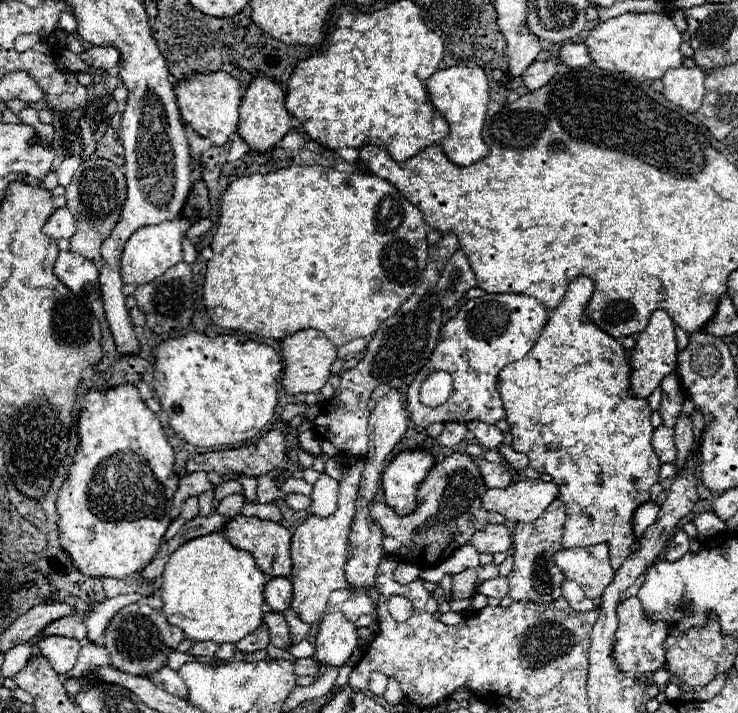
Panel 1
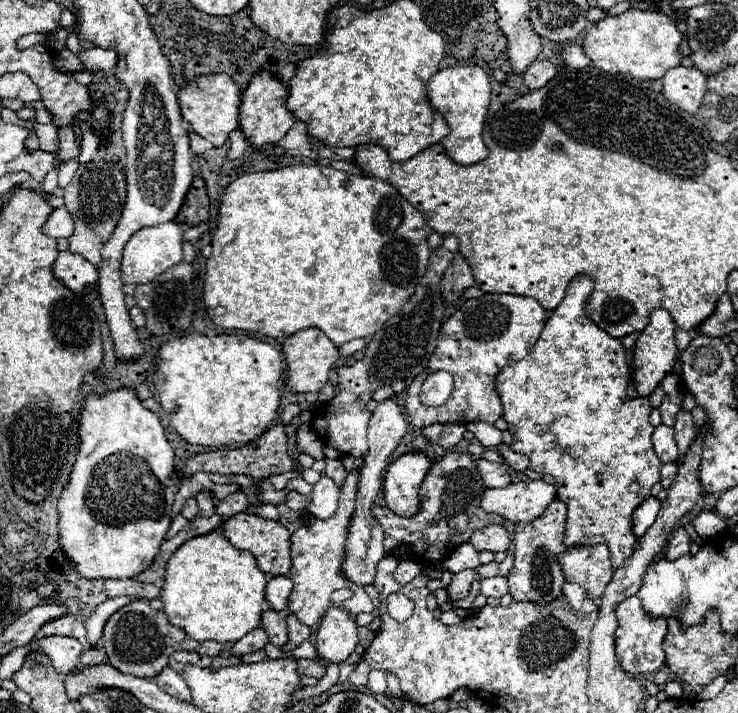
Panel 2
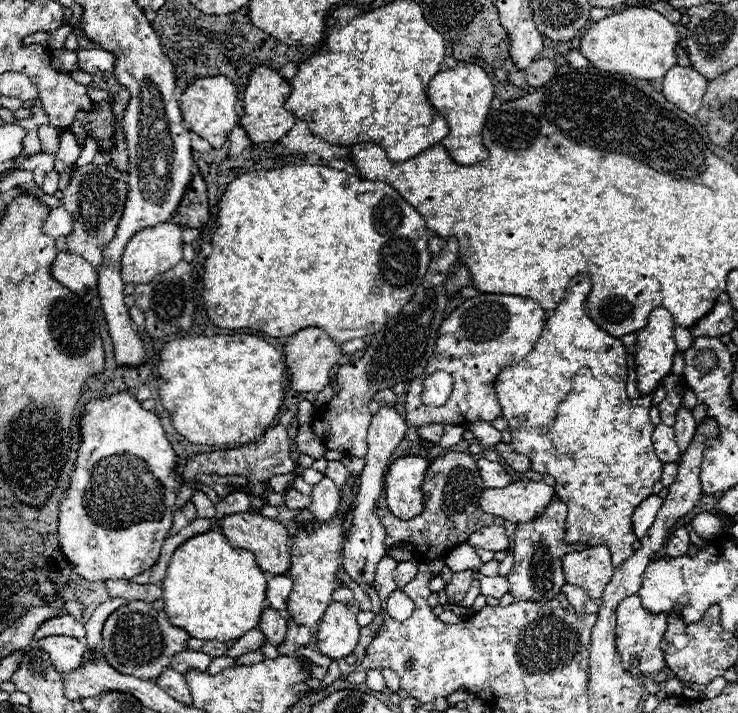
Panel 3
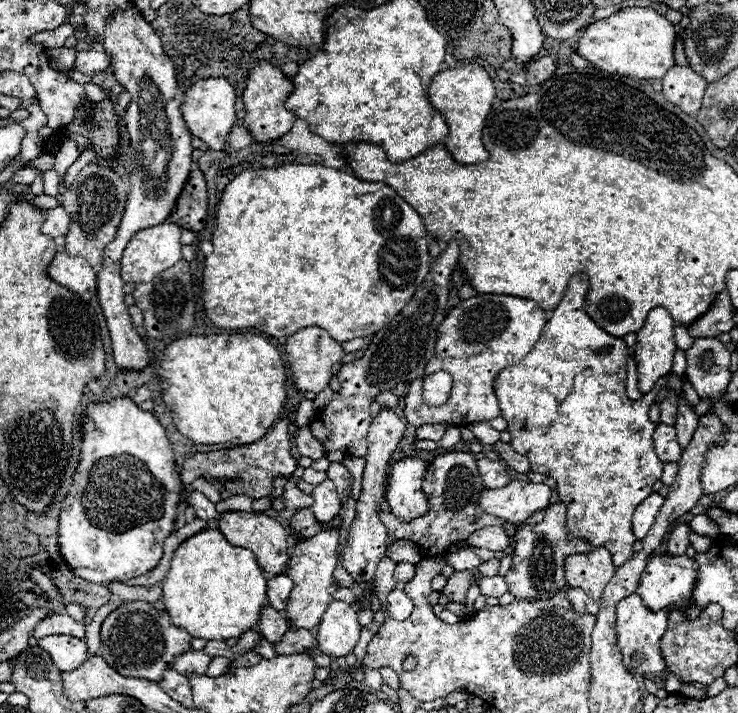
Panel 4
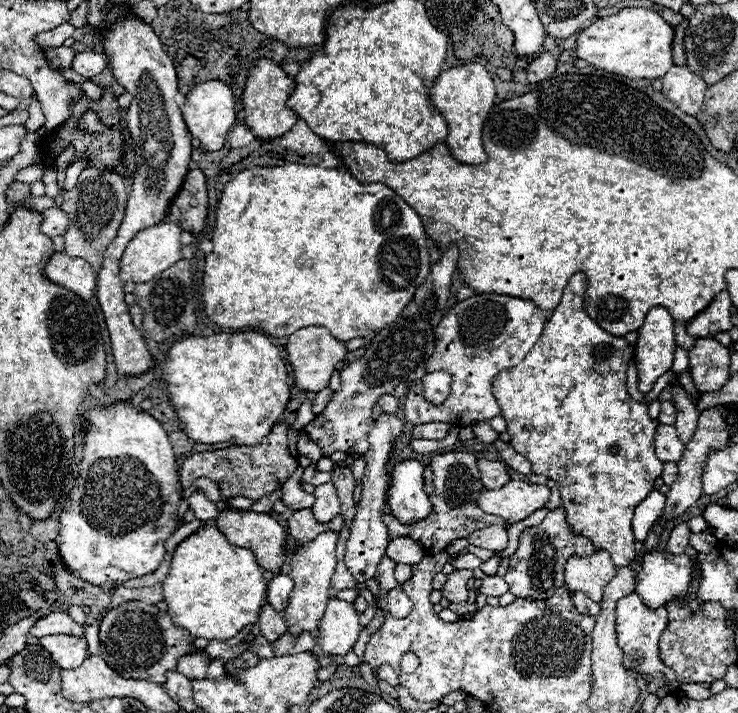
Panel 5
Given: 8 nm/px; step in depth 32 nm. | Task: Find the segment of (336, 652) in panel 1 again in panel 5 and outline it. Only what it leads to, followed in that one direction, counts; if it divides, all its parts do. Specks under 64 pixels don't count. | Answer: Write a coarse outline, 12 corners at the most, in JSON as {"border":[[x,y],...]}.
{"border":[[330,598],[316,642],[346,656],[362,626],[354,604]]}

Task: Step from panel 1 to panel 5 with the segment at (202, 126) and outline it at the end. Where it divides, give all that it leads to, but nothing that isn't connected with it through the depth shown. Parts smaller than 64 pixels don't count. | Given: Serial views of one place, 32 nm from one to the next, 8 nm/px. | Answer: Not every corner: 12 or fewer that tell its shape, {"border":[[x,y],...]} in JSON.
{"border":[[200,82],[186,94],[188,130],[214,152],[236,122],[232,88]]}

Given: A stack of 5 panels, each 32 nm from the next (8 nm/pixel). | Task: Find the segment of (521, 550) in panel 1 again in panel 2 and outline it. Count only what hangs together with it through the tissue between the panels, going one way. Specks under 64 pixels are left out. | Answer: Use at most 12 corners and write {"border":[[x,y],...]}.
{"border":[[554,500],[512,534],[510,596],[552,602],[564,574],[556,556],[566,504]]}

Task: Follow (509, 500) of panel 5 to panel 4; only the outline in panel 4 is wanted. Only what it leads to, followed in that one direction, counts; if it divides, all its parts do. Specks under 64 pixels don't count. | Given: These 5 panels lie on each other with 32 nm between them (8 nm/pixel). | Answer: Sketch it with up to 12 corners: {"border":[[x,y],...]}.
{"border":[[546,484],[484,490],[486,514],[518,524],[550,504]]}

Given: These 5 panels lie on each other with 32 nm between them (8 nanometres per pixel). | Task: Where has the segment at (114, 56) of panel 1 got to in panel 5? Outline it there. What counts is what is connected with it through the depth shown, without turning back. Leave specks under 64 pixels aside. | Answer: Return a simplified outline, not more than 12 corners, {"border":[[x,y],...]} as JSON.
{"border":[[76,52],[72,70],[92,78],[108,66],[104,52]]}

